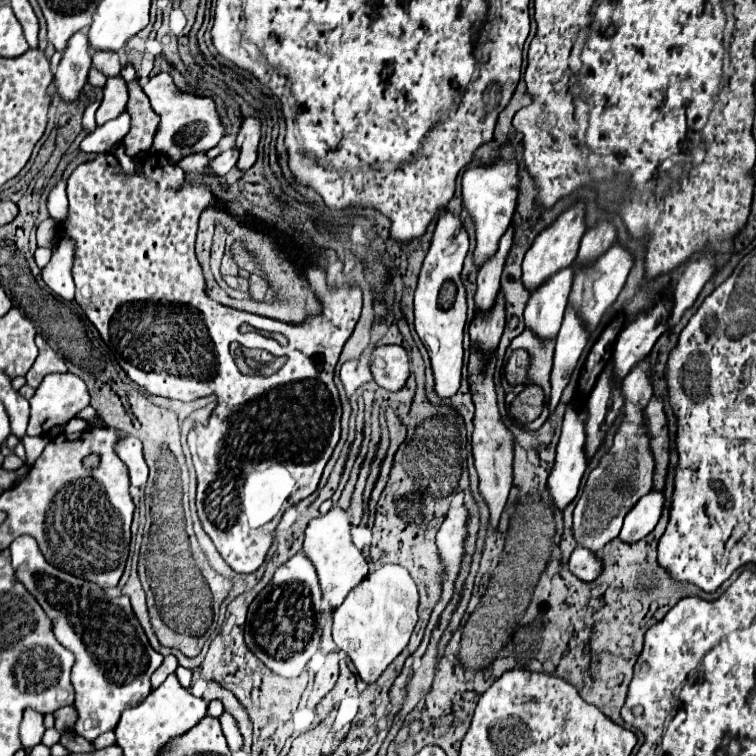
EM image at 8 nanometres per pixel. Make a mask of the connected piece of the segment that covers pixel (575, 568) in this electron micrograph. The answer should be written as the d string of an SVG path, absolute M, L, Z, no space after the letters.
M576 546L568 566L570 566L570 572L584 582L594 582L602 574L602 562L594 552L590 552L584 546Z

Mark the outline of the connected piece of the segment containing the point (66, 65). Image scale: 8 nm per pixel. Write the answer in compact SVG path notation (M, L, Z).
M80 30L72 36L72 40L68 40L68 46L60 60L58 72L54 76L56 94L66 102L74 102L88 80L90 66L92 66L92 56L90 56L88 36L84 30Z

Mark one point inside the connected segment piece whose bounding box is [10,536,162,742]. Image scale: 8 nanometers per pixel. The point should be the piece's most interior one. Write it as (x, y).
(113, 662)

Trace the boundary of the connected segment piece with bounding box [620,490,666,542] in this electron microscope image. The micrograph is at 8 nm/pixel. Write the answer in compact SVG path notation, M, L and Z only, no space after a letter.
M652 490L646 496L642 496L642 500L626 514L626 520L624 520L624 526L620 532L620 540L638 542L644 536L648 536L662 516L664 502L666 502L664 492Z

